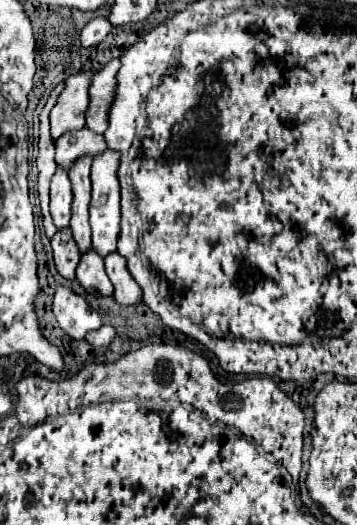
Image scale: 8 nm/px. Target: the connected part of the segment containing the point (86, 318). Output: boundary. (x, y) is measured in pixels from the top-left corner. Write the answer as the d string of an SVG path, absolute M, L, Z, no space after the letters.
M58 285L52 301L52 311L60 329L72 339L84 339L86 333L100 329L102 319L98 313L90 311L90 305L84 295L72 293L68 287Z

